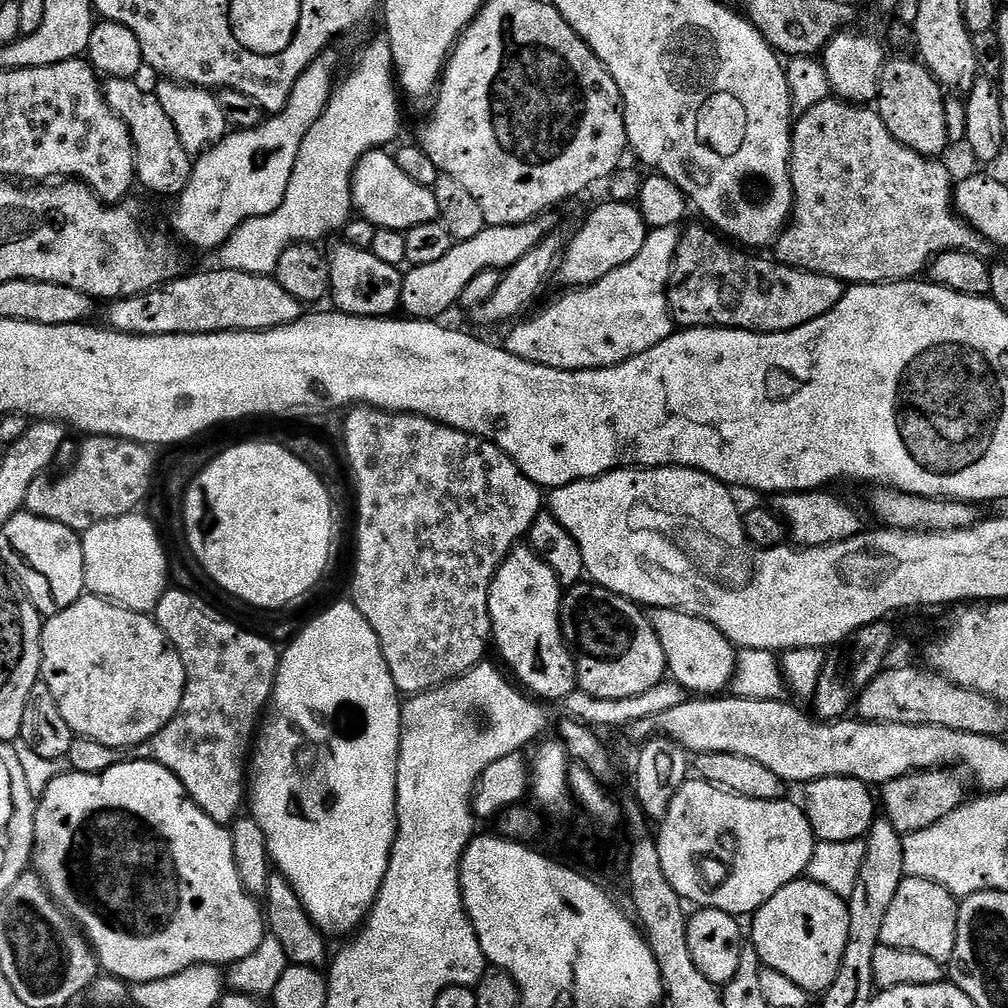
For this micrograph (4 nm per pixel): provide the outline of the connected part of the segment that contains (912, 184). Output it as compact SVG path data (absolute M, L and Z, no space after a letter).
M829 98L818 102L810 110L806 110L795 121L792 129L792 194L794 203L790 223L780 233L775 241L775 259L787 268L803 268L806 272L822 274L830 278L838 278L844 281L845 285L853 284L890 284L897 280L910 280L919 277L920 271L927 269L932 261L944 252L975 252L981 251L980 247L985 247L986 241L958 215L954 207L954 179L948 173L948 168L936 158L929 158L902 146L886 130L879 112L868 106L850 104L839 98Z

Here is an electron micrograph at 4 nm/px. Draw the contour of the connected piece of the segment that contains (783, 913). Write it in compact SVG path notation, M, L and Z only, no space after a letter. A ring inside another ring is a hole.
M801 878L782 886L770 902L766 902L751 917L750 947L758 950L758 958L763 967L774 970L790 982L802 986L802 990L809 994L823 994L838 978L838 970L842 966L842 954L846 954L846 942L850 934L850 914L847 899L830 890L826 886L818 886L813 880Z

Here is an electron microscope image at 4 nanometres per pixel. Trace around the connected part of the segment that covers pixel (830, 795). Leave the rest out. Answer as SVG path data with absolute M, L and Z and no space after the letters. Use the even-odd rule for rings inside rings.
M818 778L803 785L802 807L812 827L817 841L846 842L867 837L872 821L878 816L878 800L872 797L873 789L854 778Z

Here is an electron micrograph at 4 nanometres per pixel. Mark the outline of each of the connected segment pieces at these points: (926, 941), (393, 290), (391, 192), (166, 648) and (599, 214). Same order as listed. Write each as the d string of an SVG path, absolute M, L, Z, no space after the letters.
M905 876L898 886L898 894L894 894L894 902L890 902L890 910L886 910L880 943L886 948L926 954L926 958L947 965L954 954L959 913L957 897L951 896L945 888L926 878Z
M340 242L328 256L330 270L330 300L333 300L335 311L345 312L351 316L379 316L392 318L401 311L402 286L404 277L400 268L374 258L372 252L358 250Z
M388 150L368 152L360 159L352 175L352 203L355 211L377 228L389 228L402 233L437 219L440 215L440 207L432 189L418 186L418 182L406 178L406 174L398 170L395 155Z
M85 594L76 600L69 608L62 610L58 614L47 617L43 621L40 629L40 674L42 682L50 686L50 694L54 694L54 702L58 702L58 710L62 710L62 718L66 718L66 726L76 736L85 736L94 742L102 742L102 746L107 748L122 748L131 750L138 744L145 744L153 736L174 718L178 706L184 697L184 687L186 686L186 670L182 666L182 658L176 652L176 647L168 641L168 636L156 623L151 615L126 610L122 606L113 604L110 600L103 600L101 596Z
M598 204L591 209L588 221L576 232L572 241L567 241L566 256L568 252L568 280L572 286L587 286L606 278L614 270L626 266L642 250L650 231L648 224L642 218L639 207L636 204Z

